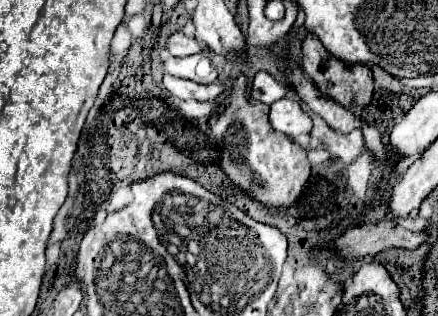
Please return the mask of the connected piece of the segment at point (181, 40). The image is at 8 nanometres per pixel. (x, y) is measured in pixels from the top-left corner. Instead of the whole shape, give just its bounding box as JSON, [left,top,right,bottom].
[167,32,203,58]

